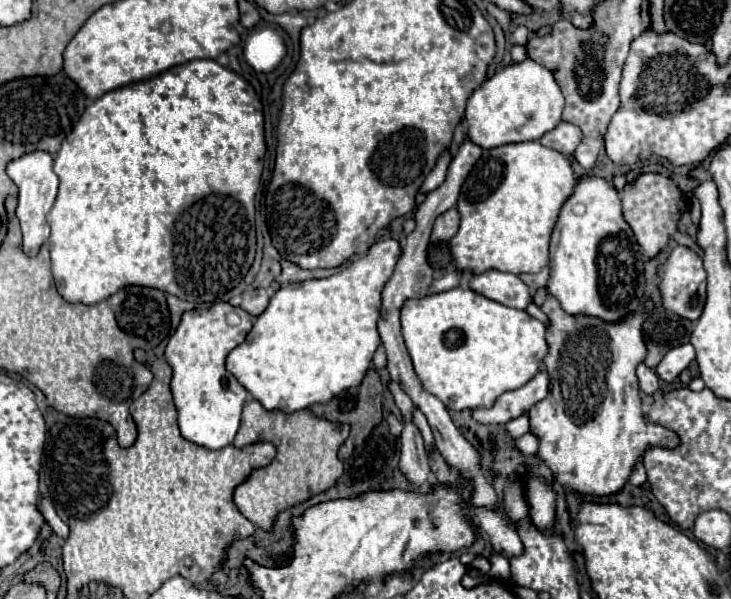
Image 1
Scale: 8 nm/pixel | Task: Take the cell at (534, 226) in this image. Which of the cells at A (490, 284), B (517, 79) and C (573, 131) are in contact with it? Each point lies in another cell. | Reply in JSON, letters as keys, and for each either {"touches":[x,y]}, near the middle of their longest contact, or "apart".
{"A":{"touches":[495,269]},"B":{"touches":[510,143]},"C":{"touches":[552,148]}}

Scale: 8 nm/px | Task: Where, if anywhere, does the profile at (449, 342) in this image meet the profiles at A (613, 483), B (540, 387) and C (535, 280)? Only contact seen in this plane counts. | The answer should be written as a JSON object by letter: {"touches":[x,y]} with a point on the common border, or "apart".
{"A":{"touches":[546,344]},"B":{"touches":[507,391]},"C":"apart"}

